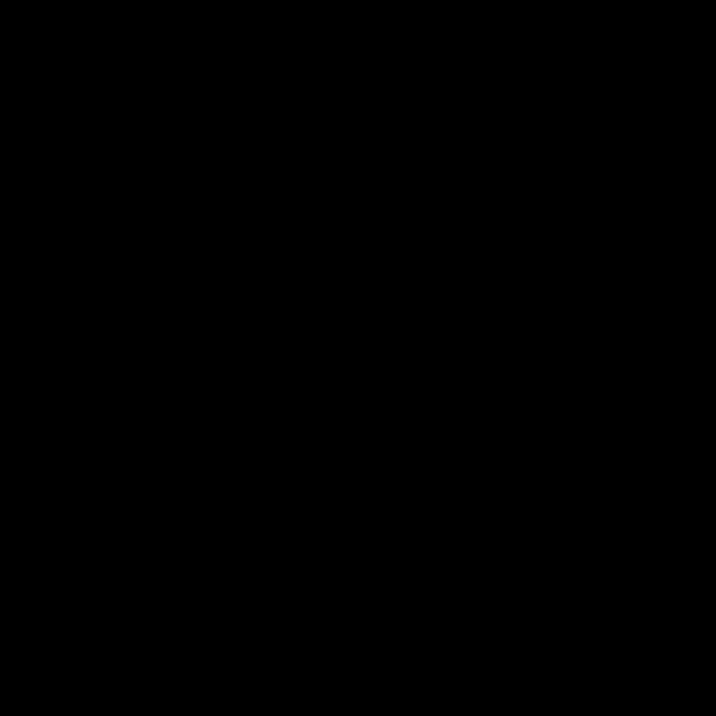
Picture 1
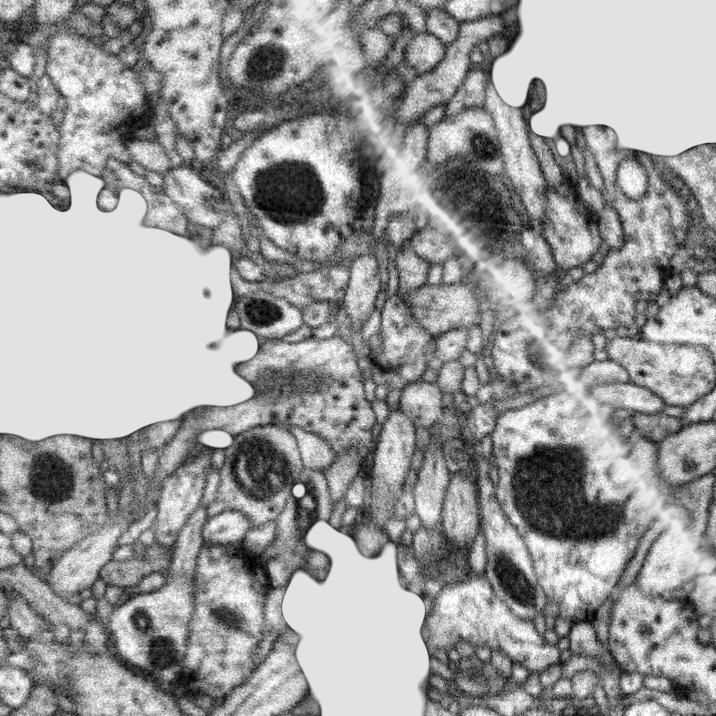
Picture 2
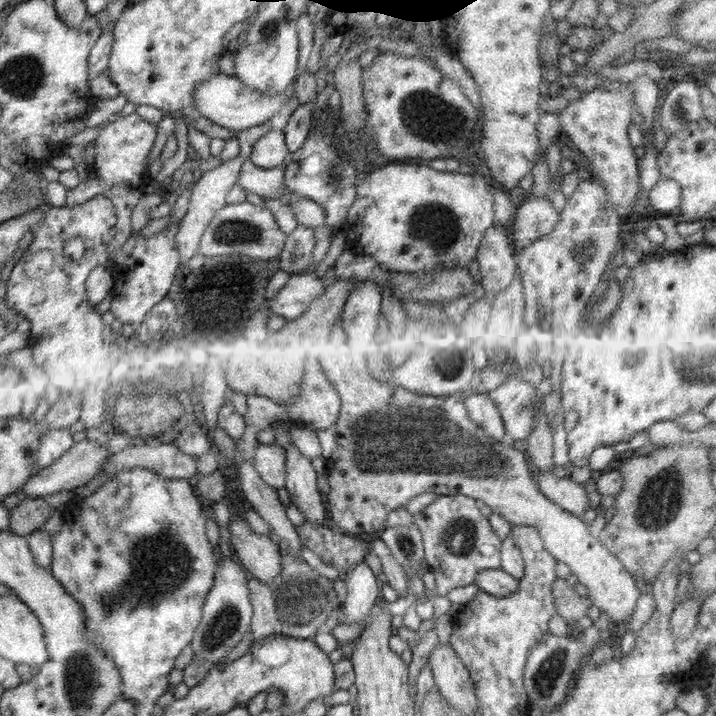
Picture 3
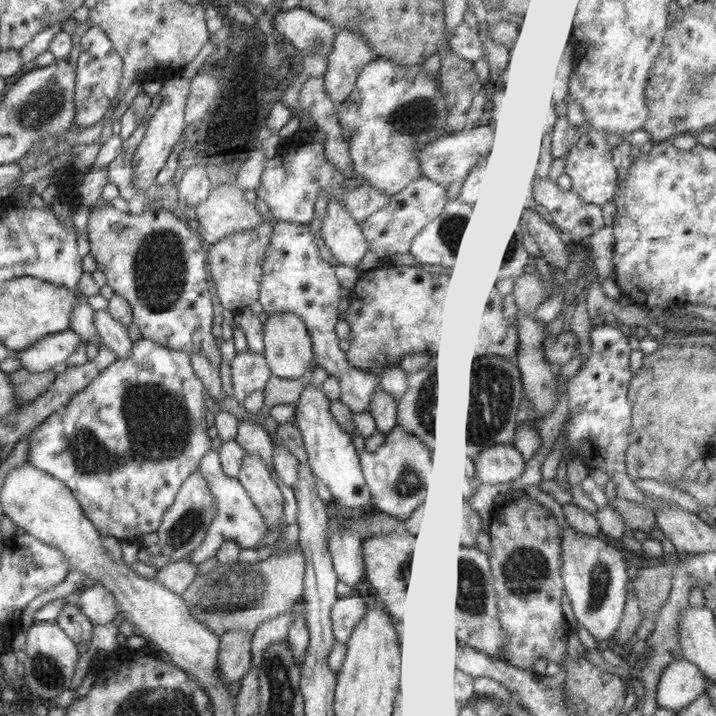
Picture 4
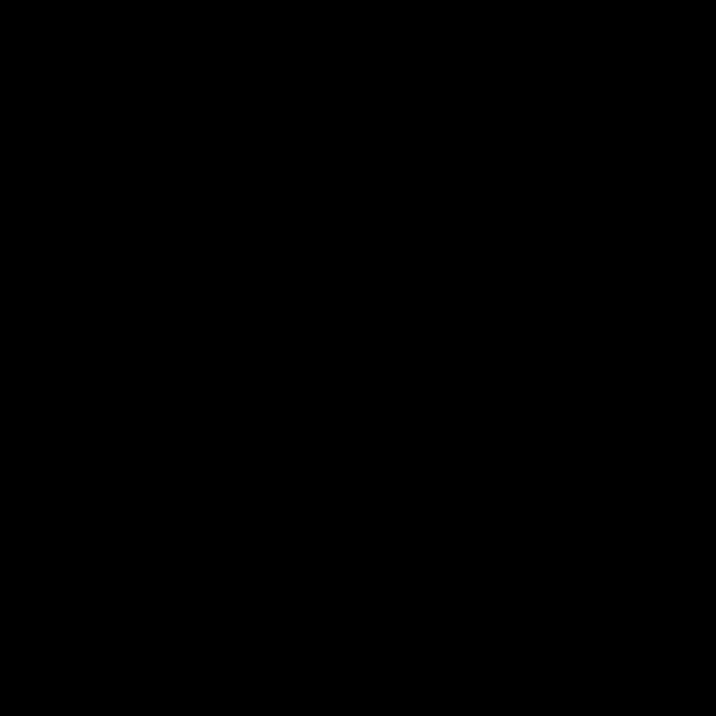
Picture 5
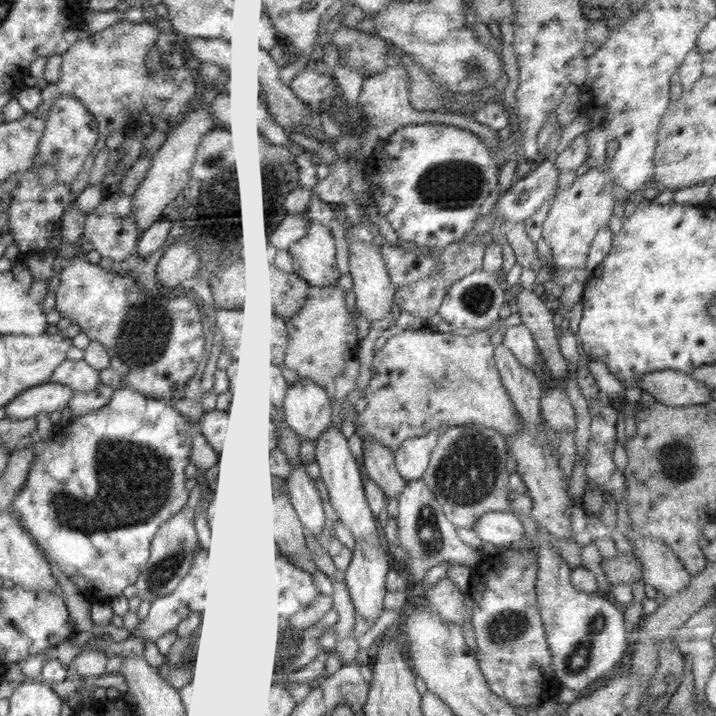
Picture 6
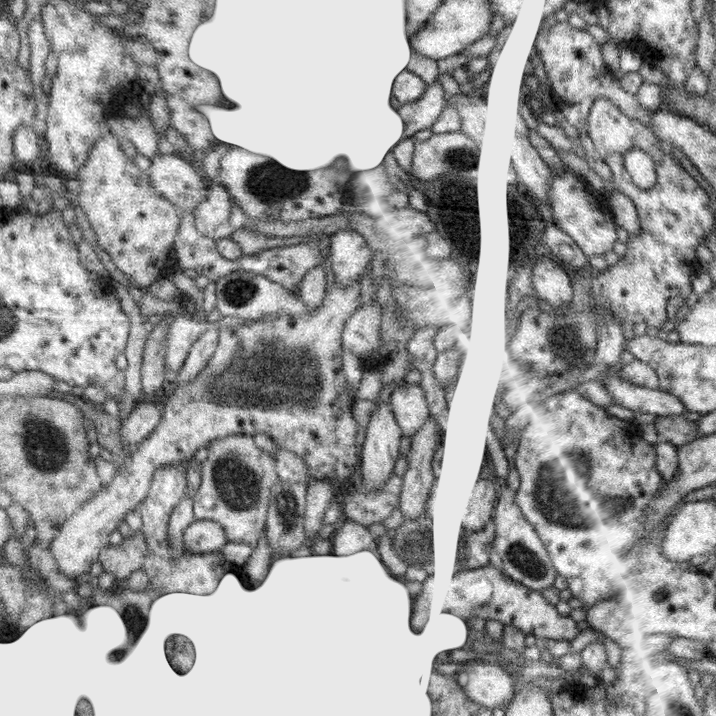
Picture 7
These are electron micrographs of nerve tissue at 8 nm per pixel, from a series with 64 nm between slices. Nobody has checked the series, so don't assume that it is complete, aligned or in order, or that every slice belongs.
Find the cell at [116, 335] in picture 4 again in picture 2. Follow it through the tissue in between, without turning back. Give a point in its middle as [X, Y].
[605, 372]

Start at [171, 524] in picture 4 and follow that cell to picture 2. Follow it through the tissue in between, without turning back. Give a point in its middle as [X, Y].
[508, 564]

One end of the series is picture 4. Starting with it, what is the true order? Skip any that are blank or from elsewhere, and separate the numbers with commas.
4, 6, 2, 7, 3

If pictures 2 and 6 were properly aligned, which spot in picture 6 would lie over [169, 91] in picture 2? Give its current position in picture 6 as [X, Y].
[568, 81]

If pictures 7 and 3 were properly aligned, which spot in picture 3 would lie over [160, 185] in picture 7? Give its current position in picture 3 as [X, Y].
[540, 229]

